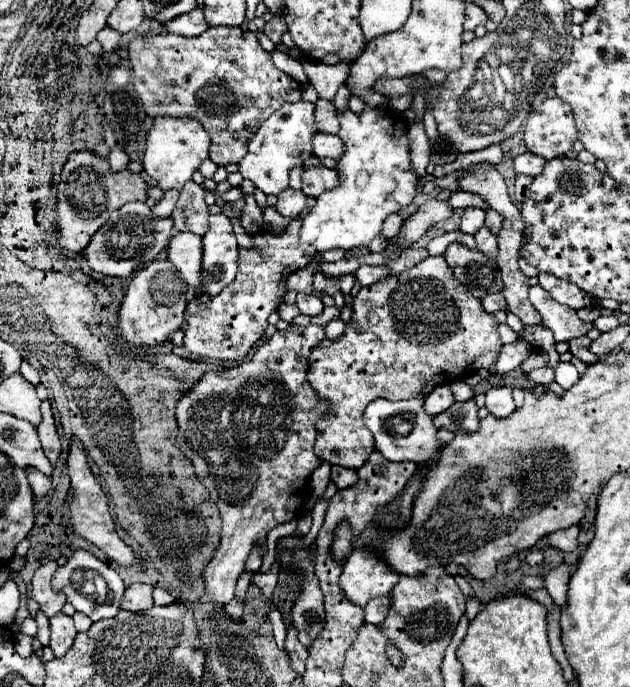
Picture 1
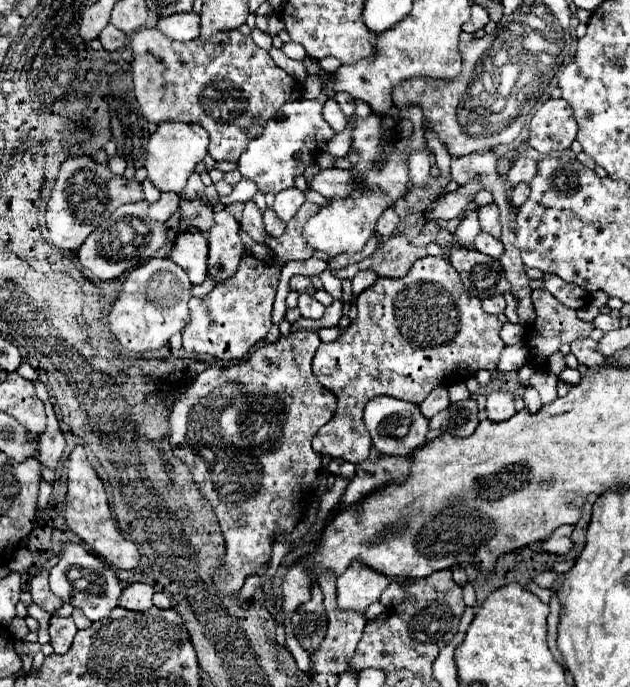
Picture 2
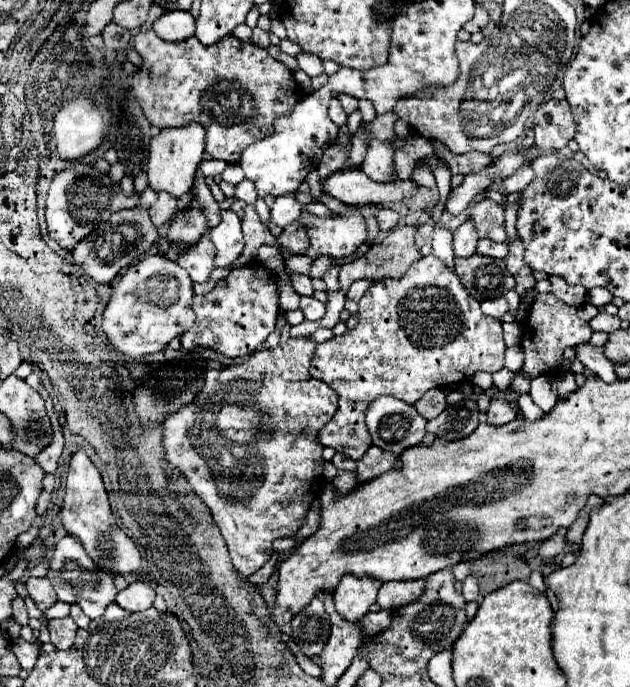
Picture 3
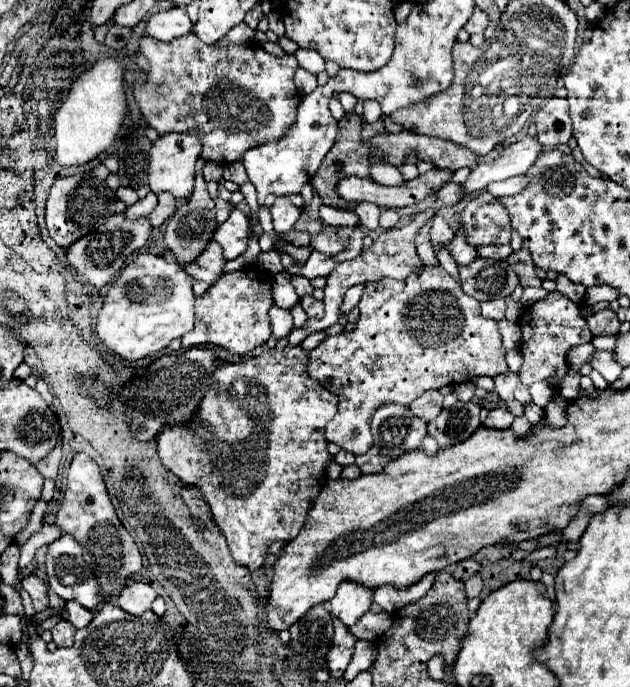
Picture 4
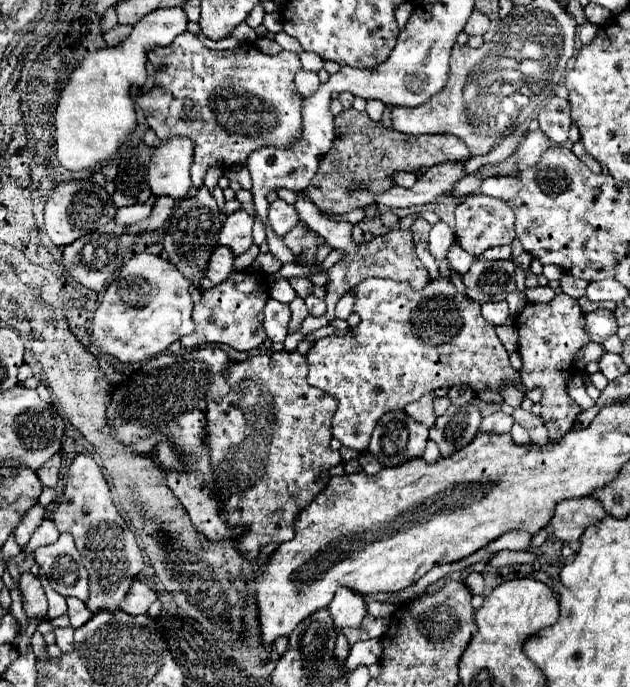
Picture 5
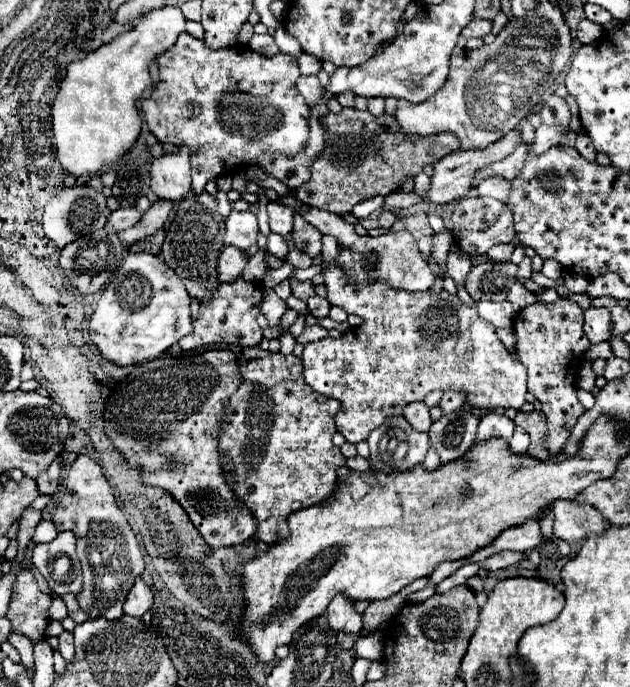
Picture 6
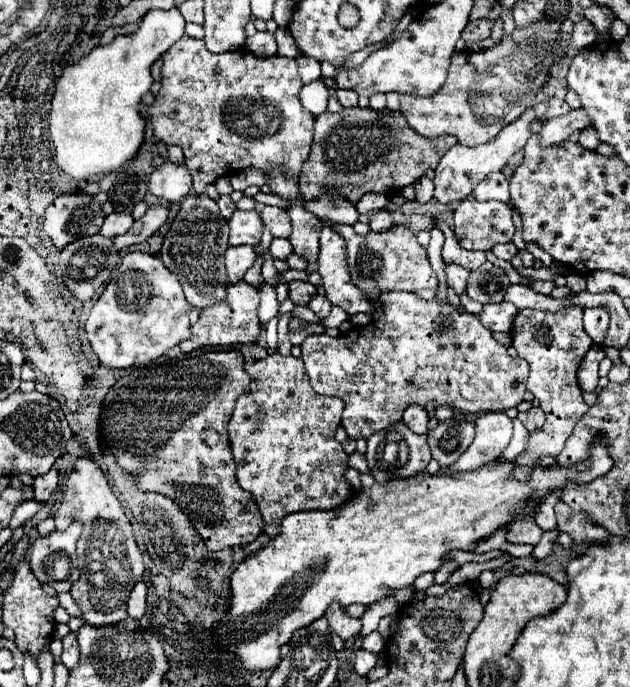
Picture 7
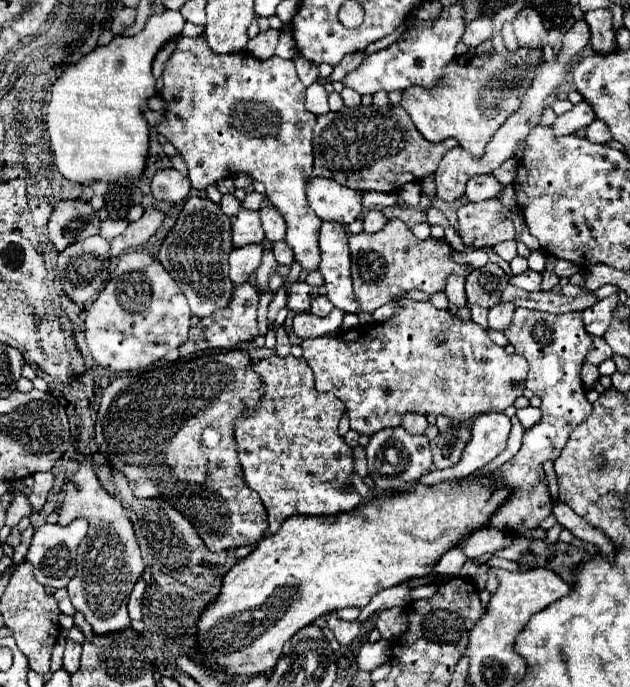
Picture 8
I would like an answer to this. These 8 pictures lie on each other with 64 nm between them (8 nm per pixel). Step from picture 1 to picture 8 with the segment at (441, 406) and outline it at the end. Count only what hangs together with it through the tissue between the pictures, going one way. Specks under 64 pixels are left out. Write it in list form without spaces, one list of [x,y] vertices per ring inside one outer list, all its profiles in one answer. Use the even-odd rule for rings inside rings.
[[[406,412],[404,420],[402,420],[404,430],[408,430],[410,434],[424,434],[424,430],[428,428],[428,420],[424,414],[418,412]]]

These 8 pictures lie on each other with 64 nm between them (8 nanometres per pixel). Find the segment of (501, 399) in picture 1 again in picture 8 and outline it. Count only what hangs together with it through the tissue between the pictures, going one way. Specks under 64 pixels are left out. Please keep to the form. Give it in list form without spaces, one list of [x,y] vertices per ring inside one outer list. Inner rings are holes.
[[[502,412],[482,414],[474,420],[472,426],[472,440],[462,452],[460,462],[448,470],[435,470],[420,479],[421,484],[427,486],[448,480],[448,478],[464,478],[492,462],[508,442],[510,434],[510,418]]]

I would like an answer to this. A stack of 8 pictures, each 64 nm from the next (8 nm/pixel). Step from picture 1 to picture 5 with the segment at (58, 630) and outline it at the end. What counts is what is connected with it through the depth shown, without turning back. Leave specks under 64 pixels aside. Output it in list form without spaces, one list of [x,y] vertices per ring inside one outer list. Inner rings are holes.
[[[68,626],[68,628],[56,628],[56,630],[54,630],[56,644],[58,644],[58,648],[60,648],[62,652],[74,650],[74,638],[72,638],[72,634],[74,634],[74,628],[72,628],[72,626]]]

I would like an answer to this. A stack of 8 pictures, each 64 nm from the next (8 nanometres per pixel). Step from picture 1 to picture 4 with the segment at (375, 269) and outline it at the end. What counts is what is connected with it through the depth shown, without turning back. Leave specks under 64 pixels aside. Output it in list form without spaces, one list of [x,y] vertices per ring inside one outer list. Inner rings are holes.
[[[356,284],[356,286],[352,286],[352,288],[346,292],[344,304],[342,304],[342,314],[348,314],[354,306],[358,306],[362,292],[364,292],[364,284]]]

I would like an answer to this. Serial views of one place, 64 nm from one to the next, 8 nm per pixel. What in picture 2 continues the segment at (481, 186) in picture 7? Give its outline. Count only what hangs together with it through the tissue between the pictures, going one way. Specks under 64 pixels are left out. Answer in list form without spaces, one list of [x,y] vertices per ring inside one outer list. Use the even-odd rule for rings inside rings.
[[[520,154],[520,156],[514,160],[514,166],[510,168],[506,180],[508,180],[512,186],[516,186],[516,184],[520,184],[520,182],[530,182],[530,180],[536,176],[536,172],[538,172],[536,160]]]

